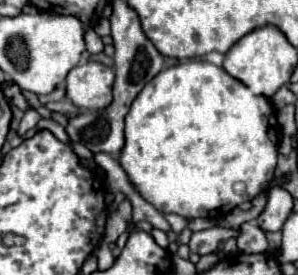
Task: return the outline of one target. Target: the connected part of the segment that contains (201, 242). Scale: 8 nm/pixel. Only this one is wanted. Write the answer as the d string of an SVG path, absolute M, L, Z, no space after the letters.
M212 226L208 230L200 230L200 232L194 232L188 246L190 246L190 252L192 254L198 254L198 256L206 256L206 254L212 254L218 244L222 240L228 240L232 236L238 236L236 230L232 228L222 228L222 226Z

